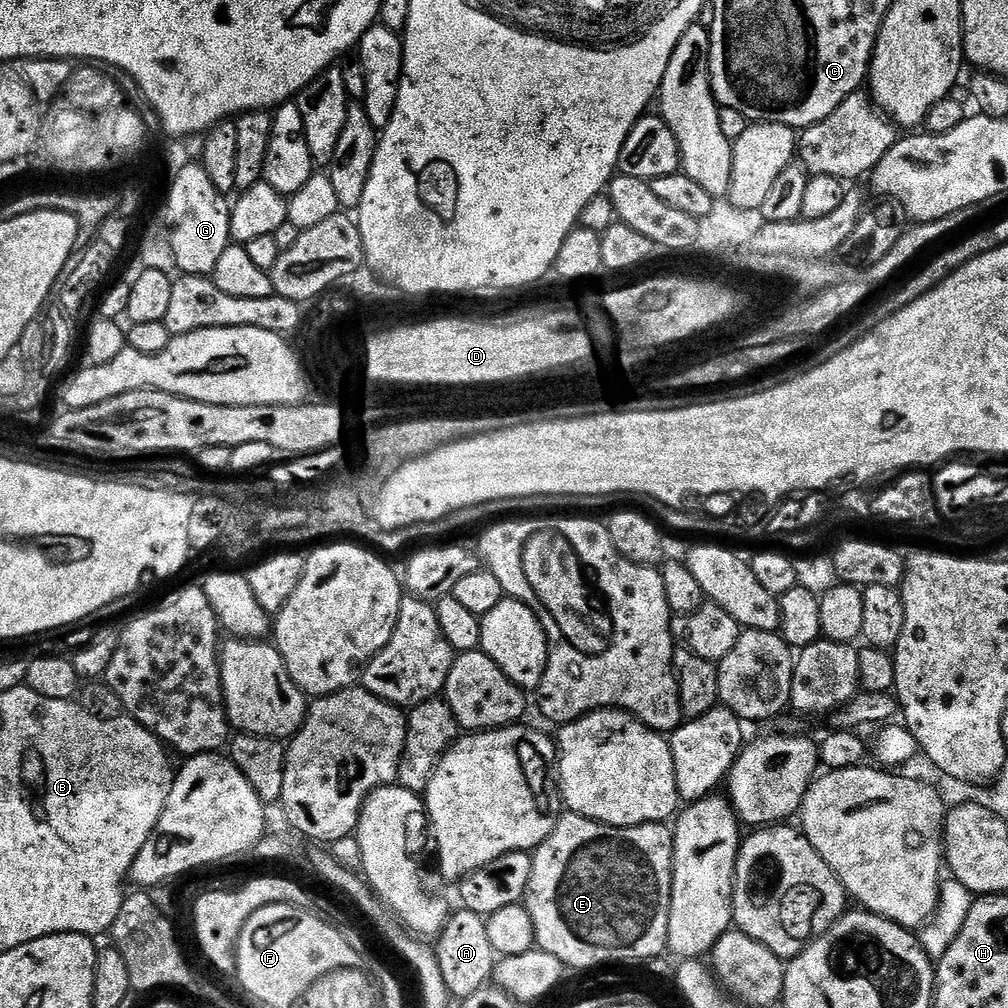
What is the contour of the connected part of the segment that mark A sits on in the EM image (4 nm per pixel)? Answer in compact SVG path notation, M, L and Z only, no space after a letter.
M461 907L449 915L440 935L435 937L434 947L437 954L438 967L442 970L446 990L452 998L463 1001L476 990L492 980L492 972L498 961L494 946L490 946L488 922L485 917L474 914Z

